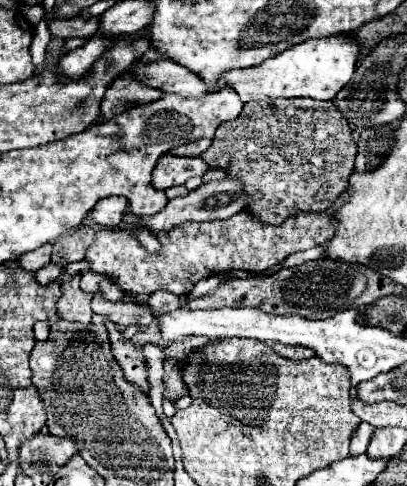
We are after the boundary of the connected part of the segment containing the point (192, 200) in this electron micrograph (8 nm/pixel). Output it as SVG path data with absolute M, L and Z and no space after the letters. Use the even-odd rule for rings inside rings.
M223 178L223 180L211 180L207 184L201 184L199 188L195 190L189 190L185 196L177 196L173 200L167 202L167 206L149 216L149 218L139 218L135 214L129 214L123 218L125 224L133 226L133 224L139 224L143 228L147 228L149 232L153 234L161 234L161 232L169 232L177 226L181 226L183 222L205 222L205 220L225 220L225 218L231 218L233 214L241 212L245 208L245 194L241 192L241 184L237 180L231 180L231 178Z

